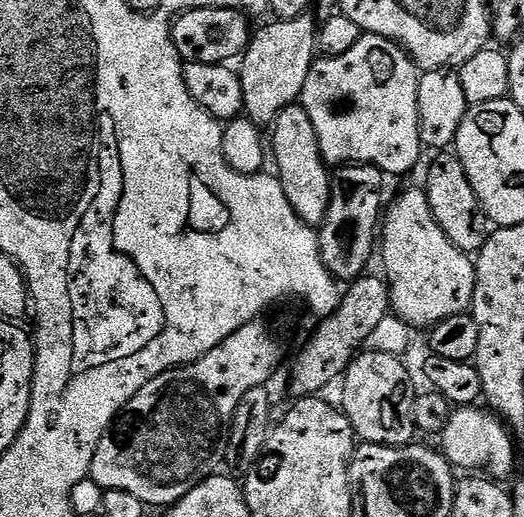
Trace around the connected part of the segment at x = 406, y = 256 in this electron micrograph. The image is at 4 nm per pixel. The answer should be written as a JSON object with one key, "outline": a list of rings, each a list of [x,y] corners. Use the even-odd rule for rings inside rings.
{"outline":[[[423,188],[408,189],[389,209],[387,206],[382,217],[382,249],[383,245],[382,273],[388,283],[388,294],[392,296],[391,312],[400,317],[409,327],[427,330],[440,321],[471,310],[476,282],[476,266],[473,258],[458,247],[454,247],[450,239],[446,239],[446,231],[438,227],[434,219],[434,211],[430,211],[427,192]]]}

